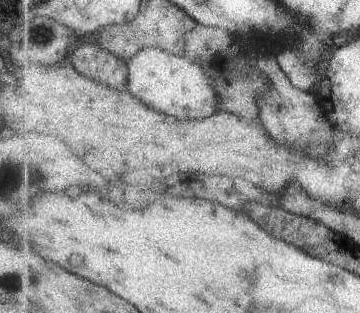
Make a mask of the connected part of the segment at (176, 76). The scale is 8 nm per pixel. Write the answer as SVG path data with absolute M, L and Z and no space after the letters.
M145 48L130 59L128 69L129 91L153 109L179 119L199 119L217 111L219 103L215 93L209 95L213 91L211 79L199 67L199 63L189 56L170 54L159 48Z

